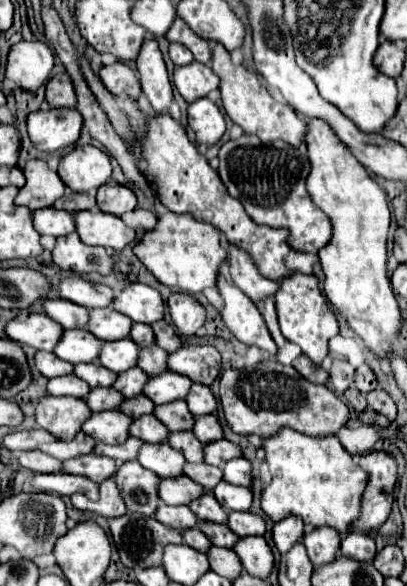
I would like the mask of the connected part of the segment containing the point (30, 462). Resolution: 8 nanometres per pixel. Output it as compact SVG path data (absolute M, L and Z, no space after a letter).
M41 450L19 452L19 464L33 472L61 472L61 460L49 456Z

